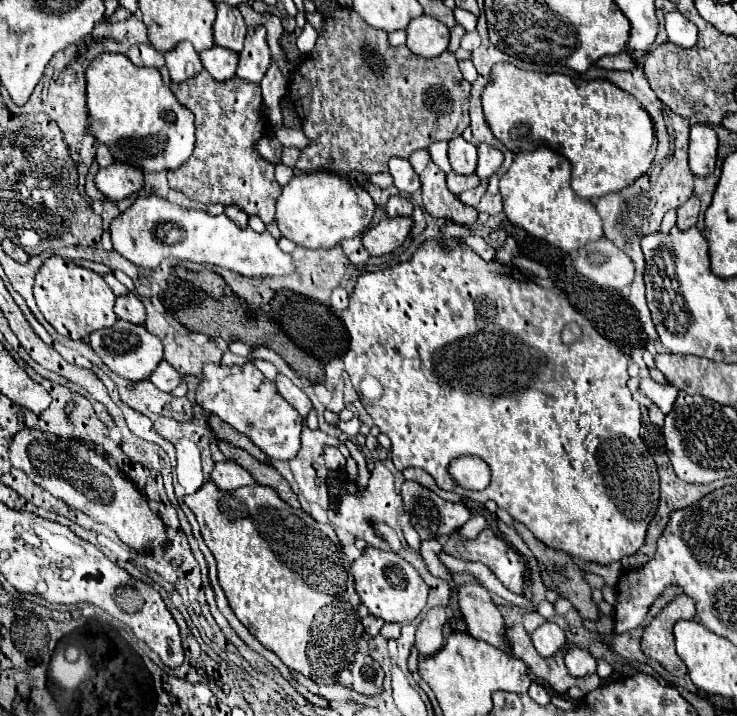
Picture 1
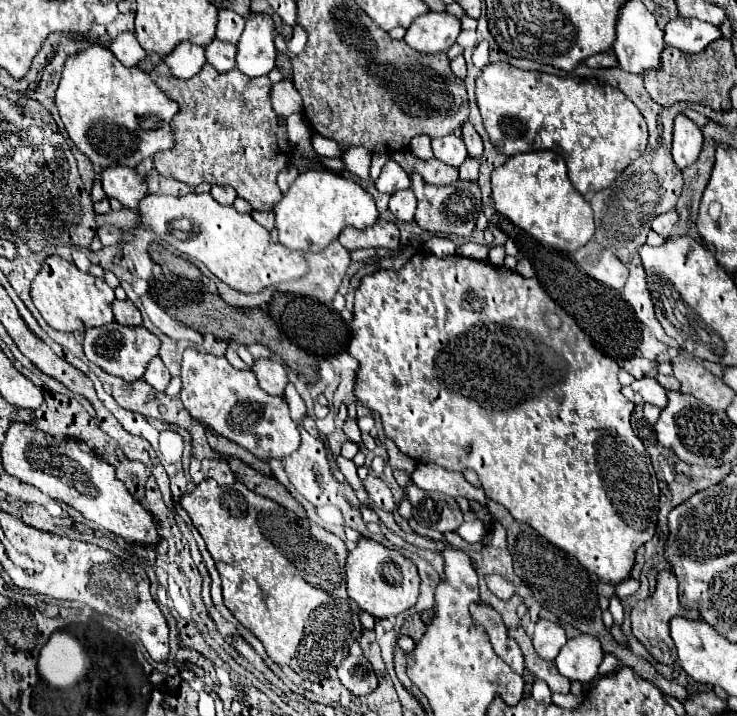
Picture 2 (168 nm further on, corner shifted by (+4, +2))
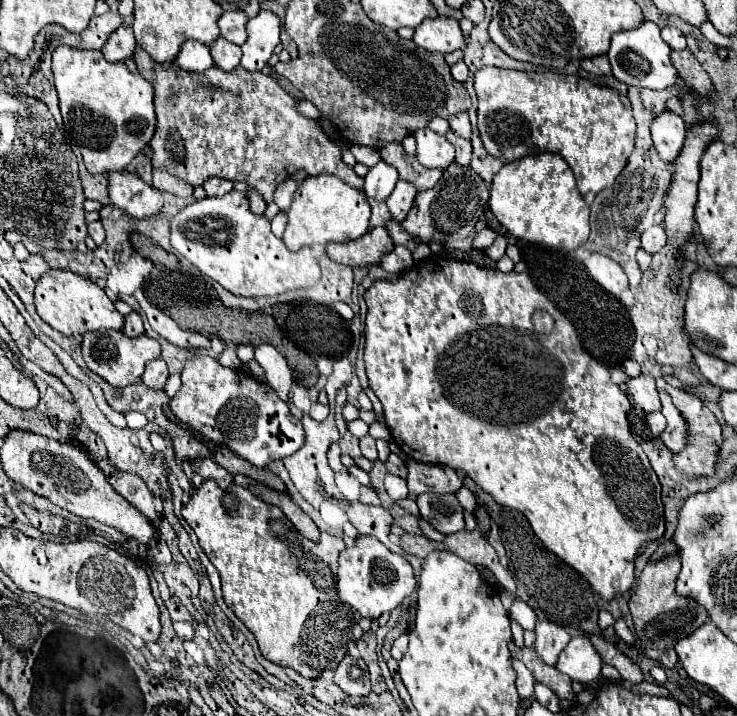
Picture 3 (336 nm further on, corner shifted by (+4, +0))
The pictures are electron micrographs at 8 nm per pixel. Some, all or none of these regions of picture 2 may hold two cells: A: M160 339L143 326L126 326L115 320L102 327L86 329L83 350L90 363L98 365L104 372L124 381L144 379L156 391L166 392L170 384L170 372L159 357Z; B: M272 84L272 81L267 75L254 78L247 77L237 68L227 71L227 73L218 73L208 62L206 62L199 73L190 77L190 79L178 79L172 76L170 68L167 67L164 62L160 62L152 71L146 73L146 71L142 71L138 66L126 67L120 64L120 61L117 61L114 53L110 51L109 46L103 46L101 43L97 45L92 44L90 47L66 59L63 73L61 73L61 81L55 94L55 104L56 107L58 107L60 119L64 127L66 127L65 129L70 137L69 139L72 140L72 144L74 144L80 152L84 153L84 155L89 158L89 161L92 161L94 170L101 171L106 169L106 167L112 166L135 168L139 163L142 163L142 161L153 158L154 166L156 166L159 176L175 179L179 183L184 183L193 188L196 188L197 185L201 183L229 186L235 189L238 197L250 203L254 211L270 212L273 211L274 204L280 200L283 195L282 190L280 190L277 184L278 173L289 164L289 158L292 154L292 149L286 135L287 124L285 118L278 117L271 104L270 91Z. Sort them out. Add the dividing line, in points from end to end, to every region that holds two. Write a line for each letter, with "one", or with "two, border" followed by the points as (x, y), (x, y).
A: two, border (158, 356), (154, 356), (147, 363), (143, 372), (143, 378)
B: two, border (149, 73), (153, 82), (178, 106), (171, 121), (174, 130), (172, 147), (152, 157)

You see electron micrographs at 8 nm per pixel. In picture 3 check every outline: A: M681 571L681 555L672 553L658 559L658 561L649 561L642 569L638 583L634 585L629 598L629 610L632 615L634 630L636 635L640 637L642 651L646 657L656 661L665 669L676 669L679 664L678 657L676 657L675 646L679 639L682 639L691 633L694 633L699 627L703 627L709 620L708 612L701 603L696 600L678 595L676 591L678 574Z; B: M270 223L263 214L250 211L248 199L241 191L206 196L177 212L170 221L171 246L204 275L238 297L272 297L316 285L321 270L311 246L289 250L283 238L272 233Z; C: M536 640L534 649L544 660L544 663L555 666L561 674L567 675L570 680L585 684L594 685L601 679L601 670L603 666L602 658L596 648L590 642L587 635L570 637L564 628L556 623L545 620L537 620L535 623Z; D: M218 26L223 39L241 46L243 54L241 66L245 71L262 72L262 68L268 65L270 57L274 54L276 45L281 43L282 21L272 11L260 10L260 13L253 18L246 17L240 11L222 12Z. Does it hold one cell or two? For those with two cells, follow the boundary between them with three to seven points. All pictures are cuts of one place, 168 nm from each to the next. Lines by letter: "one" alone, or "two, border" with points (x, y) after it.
A: one
B: one
C: two, border (571, 637), (559, 653), (555, 665)
D: two, border (249, 18), (245, 25), (246, 37), (241, 46)

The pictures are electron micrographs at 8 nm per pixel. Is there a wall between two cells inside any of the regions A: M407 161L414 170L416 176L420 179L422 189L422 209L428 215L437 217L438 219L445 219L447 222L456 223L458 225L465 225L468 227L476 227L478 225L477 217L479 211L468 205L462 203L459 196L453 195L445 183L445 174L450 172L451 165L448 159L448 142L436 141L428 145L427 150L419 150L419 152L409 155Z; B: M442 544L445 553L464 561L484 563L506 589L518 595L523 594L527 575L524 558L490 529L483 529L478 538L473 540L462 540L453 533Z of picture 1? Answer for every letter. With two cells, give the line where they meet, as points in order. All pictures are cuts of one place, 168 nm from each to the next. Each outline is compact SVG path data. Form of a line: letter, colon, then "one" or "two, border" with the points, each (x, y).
A: two, border (427, 150), (430, 158), (445, 173)
B: one

